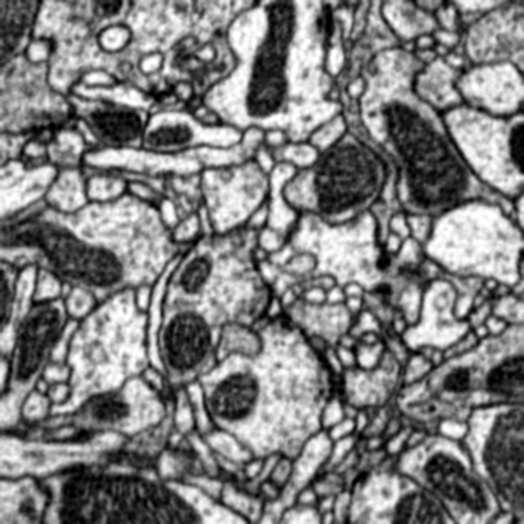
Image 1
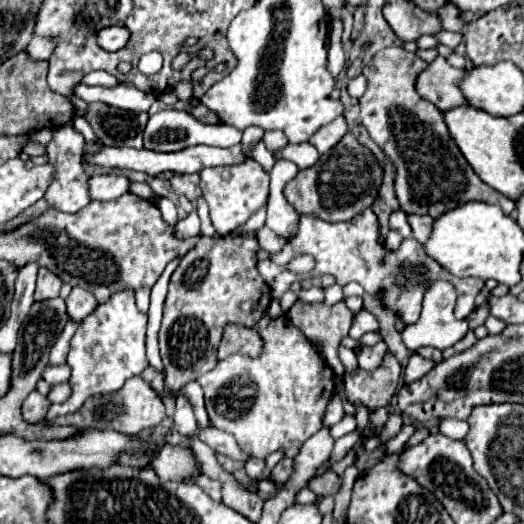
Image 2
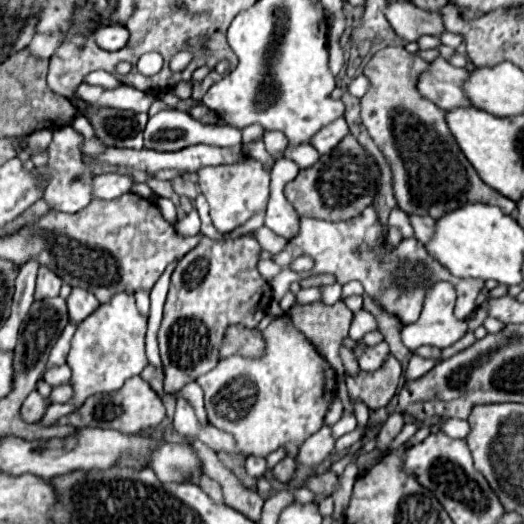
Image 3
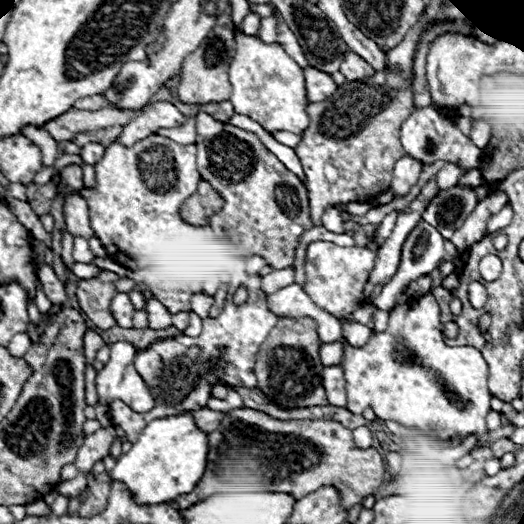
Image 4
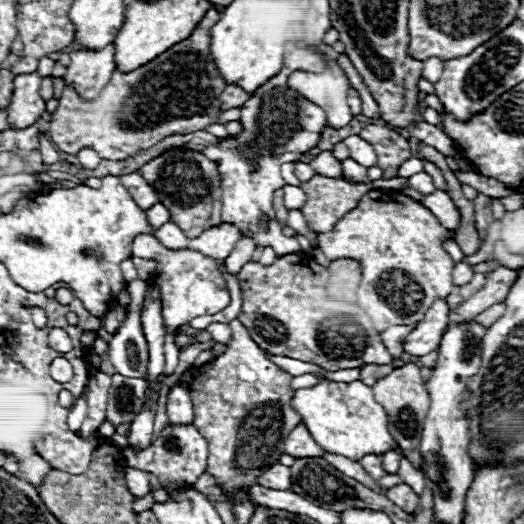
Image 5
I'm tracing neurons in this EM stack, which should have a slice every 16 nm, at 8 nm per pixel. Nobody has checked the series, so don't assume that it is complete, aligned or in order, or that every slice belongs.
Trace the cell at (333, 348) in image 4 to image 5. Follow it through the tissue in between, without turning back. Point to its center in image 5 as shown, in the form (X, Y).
(158, 214)

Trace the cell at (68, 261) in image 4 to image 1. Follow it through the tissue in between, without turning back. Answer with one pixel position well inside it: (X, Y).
(341, 448)

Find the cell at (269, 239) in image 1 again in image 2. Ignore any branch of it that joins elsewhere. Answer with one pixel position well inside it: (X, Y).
(269, 241)

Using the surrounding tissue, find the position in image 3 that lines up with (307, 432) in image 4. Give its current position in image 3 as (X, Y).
(385, 136)

